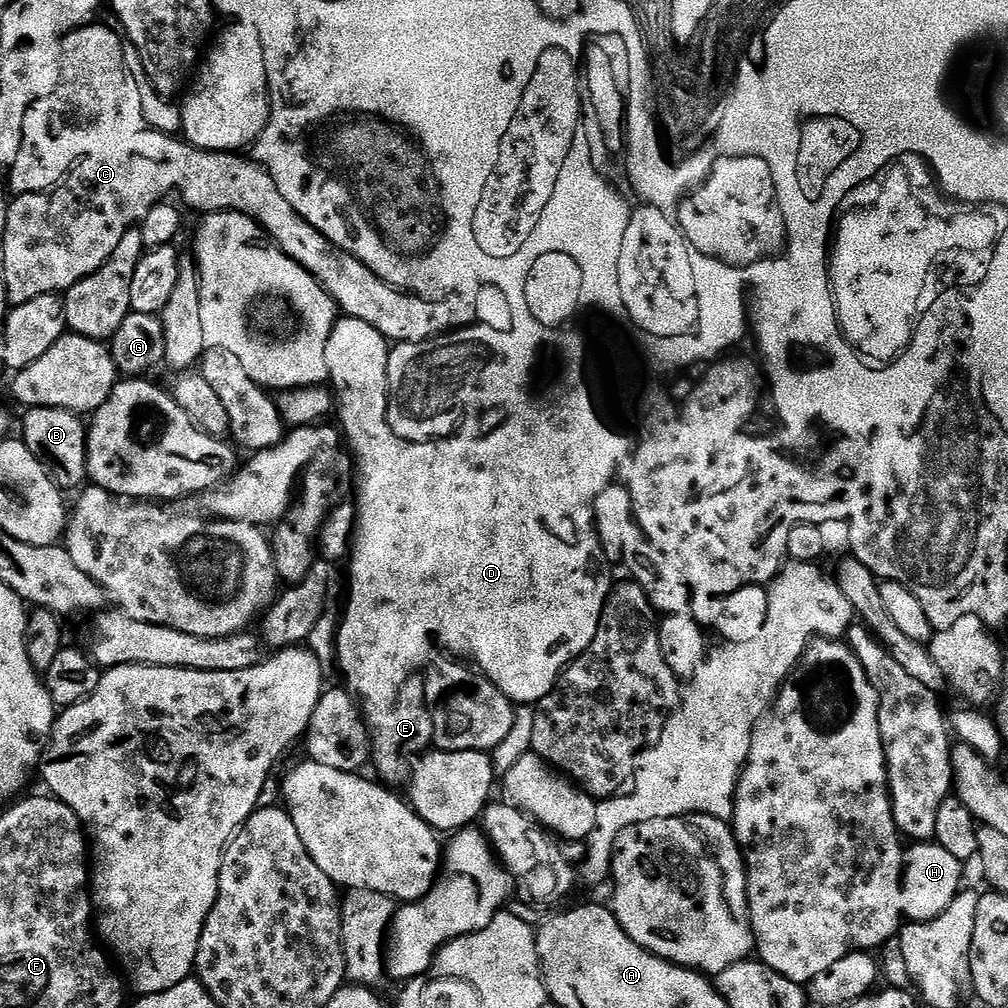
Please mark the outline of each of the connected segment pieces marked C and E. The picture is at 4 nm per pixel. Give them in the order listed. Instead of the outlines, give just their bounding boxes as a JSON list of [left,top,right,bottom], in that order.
[[20,116,354,302],[371,674,434,782]]

